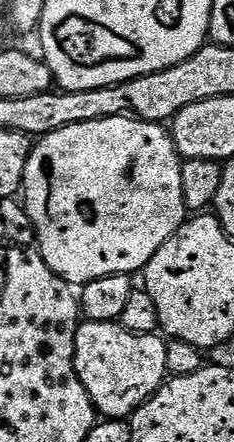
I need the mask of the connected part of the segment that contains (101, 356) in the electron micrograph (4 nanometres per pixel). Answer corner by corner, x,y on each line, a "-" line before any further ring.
80,321
75,337
75,371
81,384
85,384
85,392
89,392
96,411
104,419
130,419
158,392
169,374
167,345
158,333
134,334
119,322

